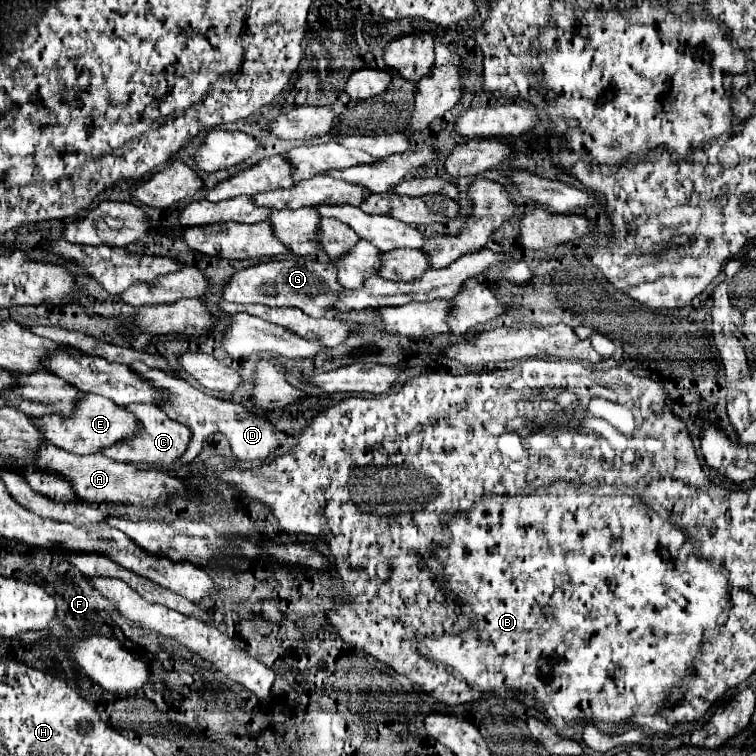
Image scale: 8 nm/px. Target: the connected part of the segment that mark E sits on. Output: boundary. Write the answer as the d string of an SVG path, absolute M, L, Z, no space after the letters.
M83 394L83 398L79 398L75 416L49 414L43 418L35 418L35 424L41 428L41 432L47 436L51 444L71 454L99 454L107 446L113 446L123 438L131 438L131 434L139 430L137 418L125 406L119 406L109 398L99 398L95 394Z

